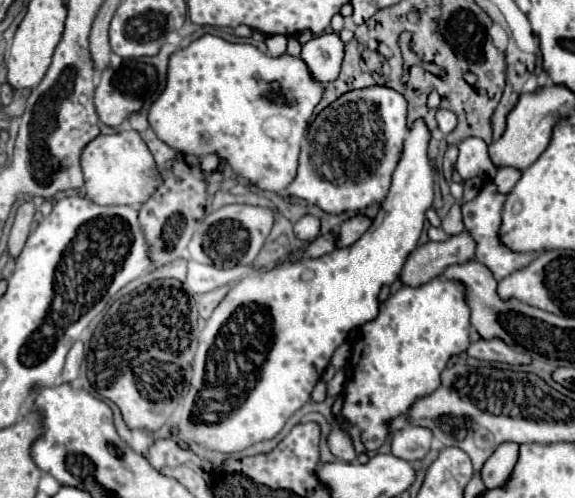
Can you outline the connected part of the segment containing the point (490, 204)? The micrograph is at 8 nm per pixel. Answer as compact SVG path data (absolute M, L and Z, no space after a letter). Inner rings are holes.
M484 182L484 186L480 188L478 196L462 206L462 220L466 230L472 234L472 238L476 240L476 260L482 262L484 266L488 266L492 270L492 274L502 280L508 274L516 272L520 266L526 266L536 254L512 254L510 250L504 250L504 246L500 246L498 242L498 228L500 228L500 212L504 206L504 196L496 194L496 188L492 186L492 182Z

